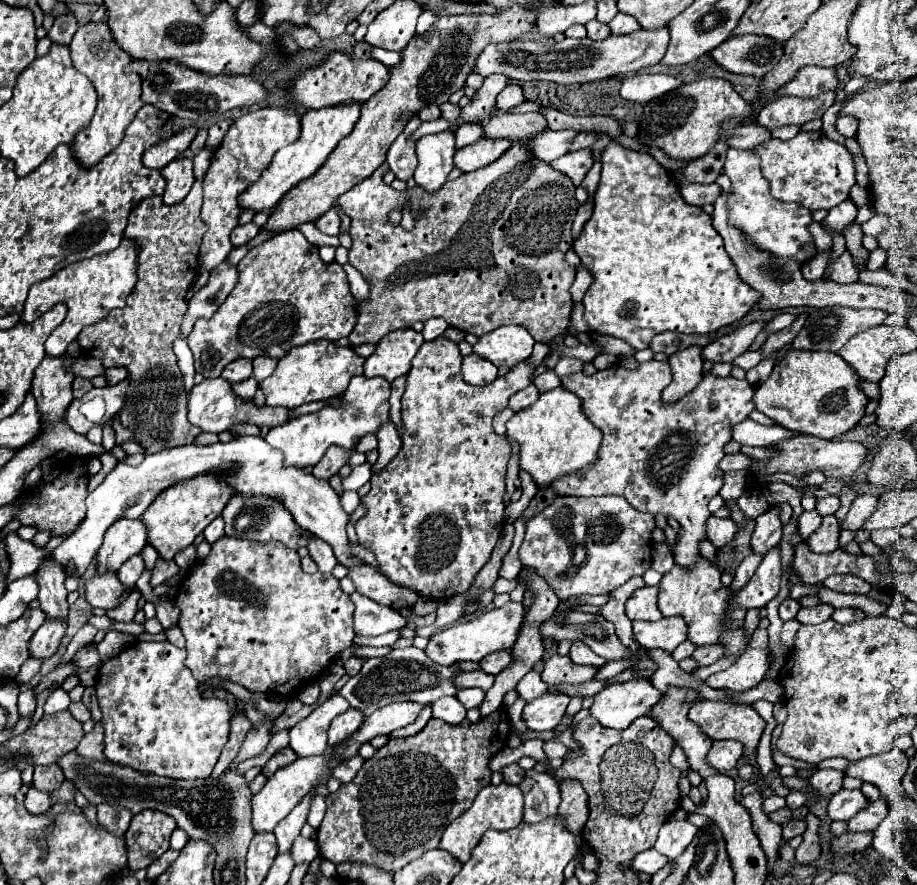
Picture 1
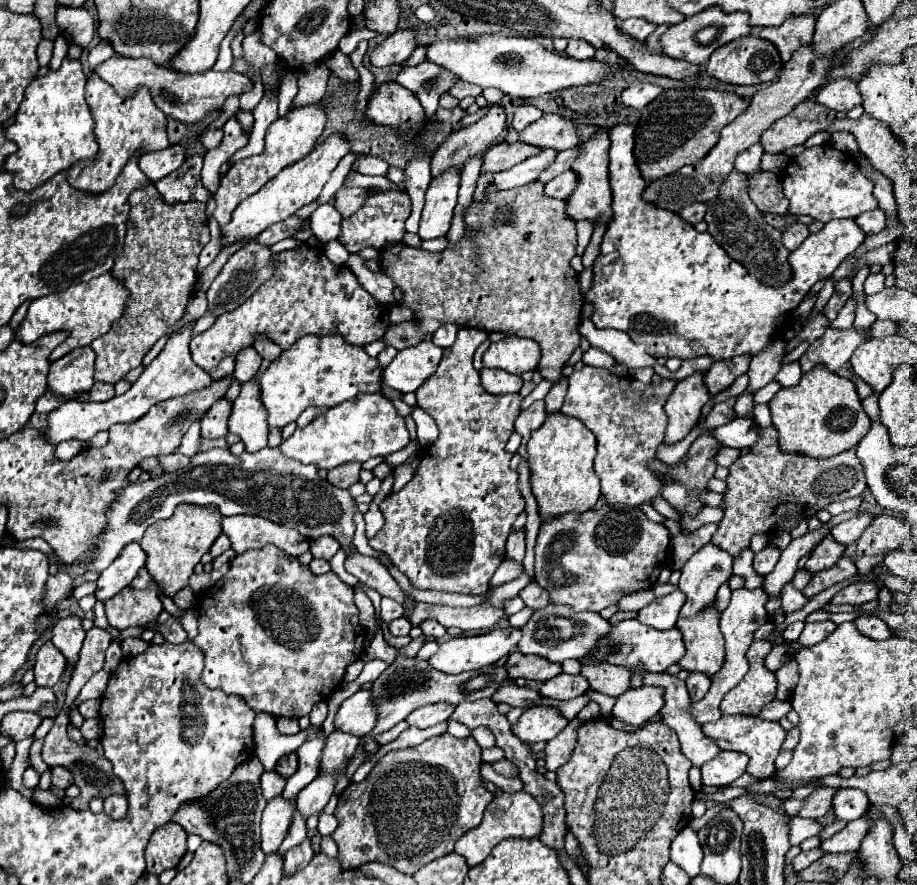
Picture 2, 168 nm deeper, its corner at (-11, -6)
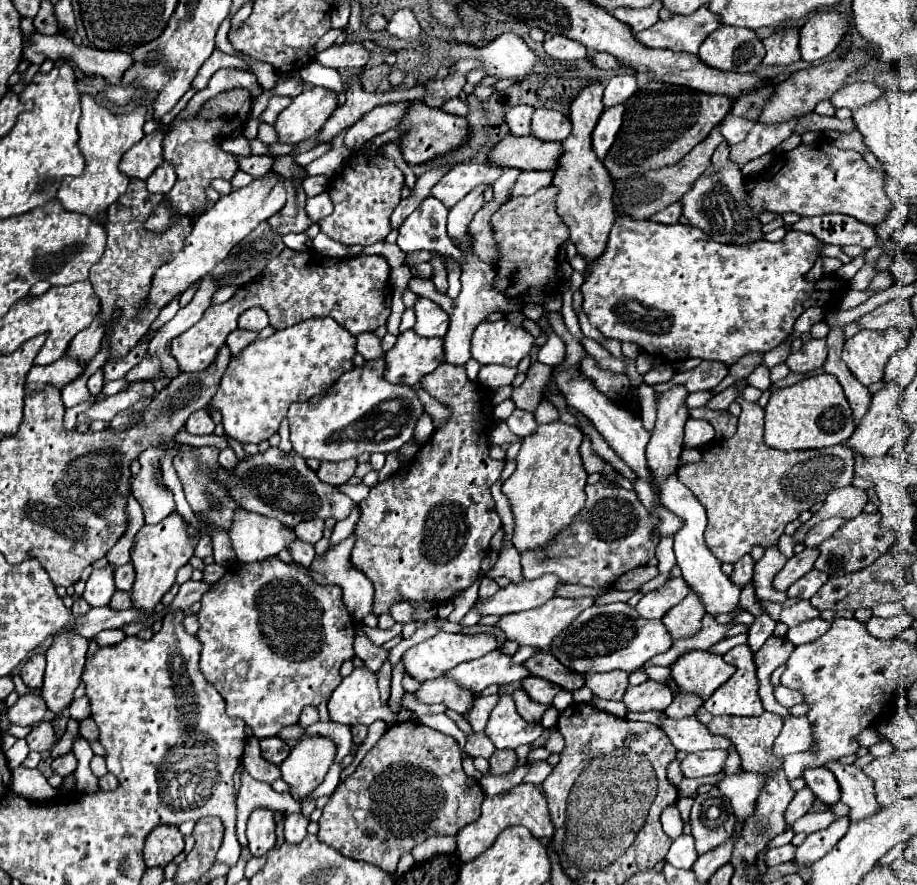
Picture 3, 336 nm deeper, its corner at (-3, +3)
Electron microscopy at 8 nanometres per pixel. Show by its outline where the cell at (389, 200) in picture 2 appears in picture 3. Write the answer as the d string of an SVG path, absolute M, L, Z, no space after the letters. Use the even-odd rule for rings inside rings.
M382 149L368 153L354 153L344 169L330 183L330 197L334 211L330 217L322 219L320 231L342 245L374 245L384 241L392 231L390 215L400 201L400 191L404 187L404 173L394 165L392 159L384 157Z

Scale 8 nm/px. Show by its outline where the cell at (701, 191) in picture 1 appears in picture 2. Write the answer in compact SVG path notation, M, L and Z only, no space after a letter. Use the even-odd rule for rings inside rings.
M698 202L698 204L692 204L692 206L686 206L684 210L678 212L678 216L688 222L688 224L696 224L704 218L704 210L706 210L706 204L704 202Z

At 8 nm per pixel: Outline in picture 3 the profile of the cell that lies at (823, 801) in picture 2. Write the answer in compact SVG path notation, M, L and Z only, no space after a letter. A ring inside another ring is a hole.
M804 787L802 791L798 791L798 793L794 795L792 803L790 803L788 809L786 809L786 823L788 823L788 827L790 827L798 817L802 817L804 813L808 813L814 801L816 801L816 795L810 793L808 787Z

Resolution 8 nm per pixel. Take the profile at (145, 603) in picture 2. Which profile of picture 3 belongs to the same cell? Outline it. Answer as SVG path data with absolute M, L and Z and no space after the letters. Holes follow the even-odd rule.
M116 591L116 593L112 595L112 601L108 603L108 607L110 607L110 609L116 609L116 611L128 609L128 607L132 607L132 595L130 595L130 593L120 593L120 591Z

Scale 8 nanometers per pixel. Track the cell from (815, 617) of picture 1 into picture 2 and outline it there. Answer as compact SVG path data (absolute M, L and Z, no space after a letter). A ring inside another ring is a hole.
M826 620L826 622L812 622L812 624L806 624L798 642L802 646L814 646L818 642L822 642L828 634L832 634L836 630L836 624L832 620Z

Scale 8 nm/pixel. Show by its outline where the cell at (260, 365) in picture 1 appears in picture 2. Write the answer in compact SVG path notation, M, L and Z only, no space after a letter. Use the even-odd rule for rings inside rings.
M256 336L256 340L254 340L254 348L258 350L258 354L262 356L262 358L268 358L270 362L272 360L276 360L278 356L280 356L280 346L278 344L274 344L270 338L266 338L266 336Z

